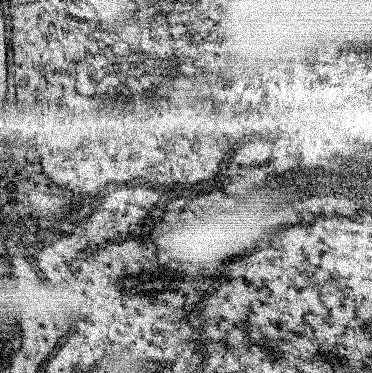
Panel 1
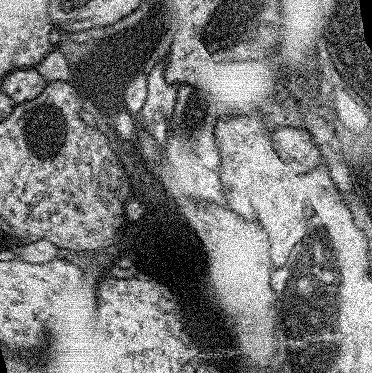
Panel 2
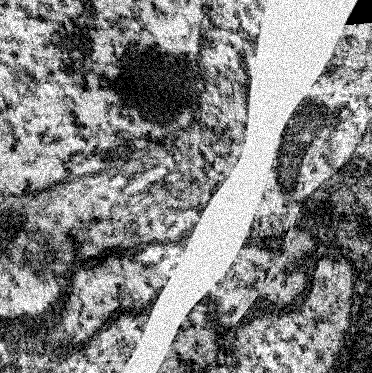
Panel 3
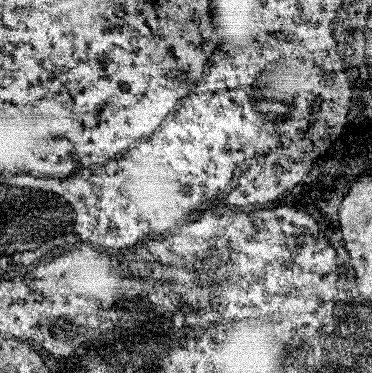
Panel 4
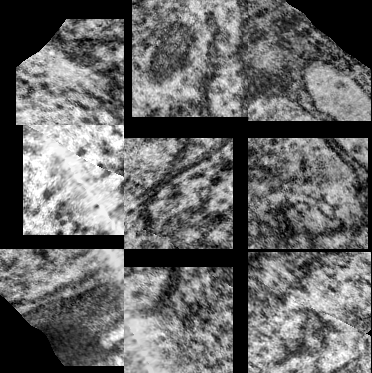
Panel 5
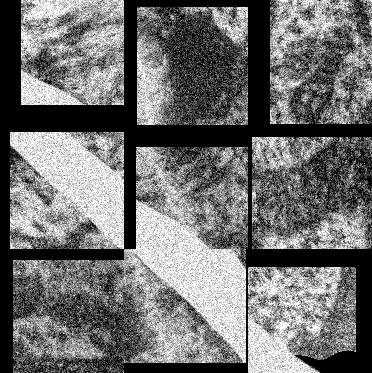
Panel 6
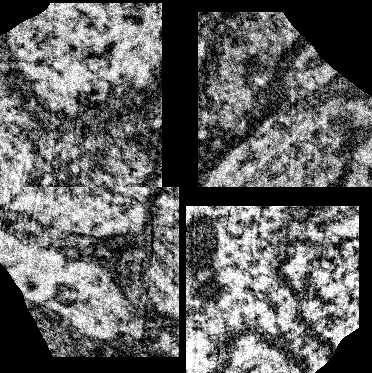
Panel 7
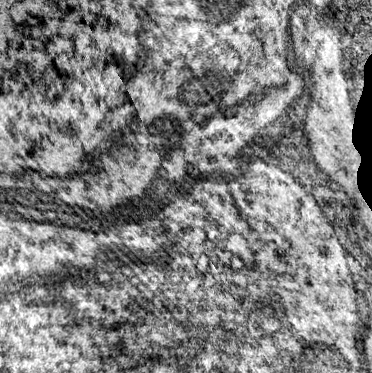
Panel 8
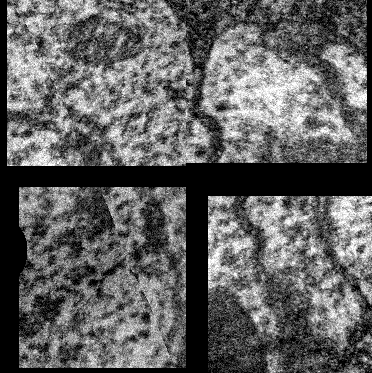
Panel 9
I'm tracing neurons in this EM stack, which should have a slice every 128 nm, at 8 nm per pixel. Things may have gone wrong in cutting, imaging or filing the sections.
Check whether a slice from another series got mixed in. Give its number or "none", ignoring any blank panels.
2

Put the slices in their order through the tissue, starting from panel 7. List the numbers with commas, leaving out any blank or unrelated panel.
7, 8, 1, 5, 4, 9, 3, 6

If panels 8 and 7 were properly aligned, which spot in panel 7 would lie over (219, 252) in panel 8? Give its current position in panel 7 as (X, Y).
(79, 145)

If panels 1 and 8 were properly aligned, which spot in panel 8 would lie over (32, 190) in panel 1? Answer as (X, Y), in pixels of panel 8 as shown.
(326, 176)

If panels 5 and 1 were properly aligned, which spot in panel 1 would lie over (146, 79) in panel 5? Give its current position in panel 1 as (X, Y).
(161, 285)

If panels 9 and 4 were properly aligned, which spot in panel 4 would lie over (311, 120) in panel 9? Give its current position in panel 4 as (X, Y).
(223, 314)

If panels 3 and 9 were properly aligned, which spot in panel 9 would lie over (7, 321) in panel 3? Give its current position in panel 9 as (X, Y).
(312, 340)

